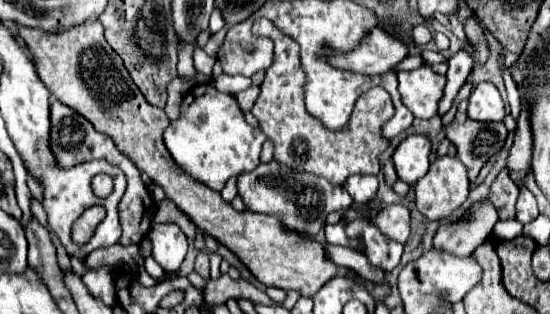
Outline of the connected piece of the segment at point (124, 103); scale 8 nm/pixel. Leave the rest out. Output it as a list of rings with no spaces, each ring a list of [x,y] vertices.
[[[96,19],[86,21],[84,25],[70,29],[68,35],[52,35],[48,31],[32,29],[20,25],[18,35],[26,43],[30,55],[34,57],[36,73],[50,89],[50,93],[64,105],[78,111],[86,117],[96,131],[108,135],[116,149],[128,155],[128,159],[146,173],[156,185],[160,185],[166,197],[176,203],[176,207],[188,215],[188,219],[204,233],[214,237],[218,243],[228,247],[248,269],[250,273],[266,287],[280,287],[284,291],[296,289],[304,297],[312,297],[324,283],[336,275],[356,275],[352,269],[338,267],[326,259],[324,245],[314,239],[306,239],[282,227],[276,217],[234,211],[220,193],[208,189],[204,183],[192,179],[184,173],[168,149],[164,149],[162,133],[170,125],[166,113],[144,101],[144,95],[130,79],[122,59],[110,49],[104,39],[104,27]]]

